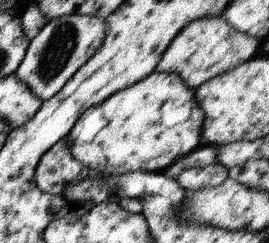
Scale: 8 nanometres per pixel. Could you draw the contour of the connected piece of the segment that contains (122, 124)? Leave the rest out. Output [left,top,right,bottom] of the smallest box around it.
[65,71,205,174]

